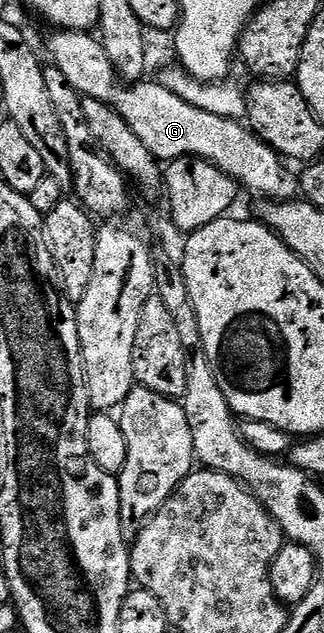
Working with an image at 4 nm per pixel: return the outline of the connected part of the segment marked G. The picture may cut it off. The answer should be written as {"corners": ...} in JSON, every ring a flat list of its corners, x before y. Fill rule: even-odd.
{"corners":[[56,29,48,37,48,53,52,56,51,64,56,66,58,71,62,71,66,83,73,88,73,91,78,93,81,98,98,99,116,109,118,115,122,115,122,119,126,119,126,123,130,123,130,127,142,139,142,143,146,143,146,147,150,147,150,151,158,161,167,163,167,161,176,161,179,157,209,161,211,165,217,165,227,177,231,177,243,188,245,185,250,192,261,193,264,197,273,197,276,201,290,200,289,202,291,202,299,194,299,176,295,172,292,174,287,169,289,166,286,164,285,158,274,152,265,141,260,140,247,124,231,121,222,115,210,115,210,111,198,111,198,107,190,107,190,103,186,103,186,99,178,99,178,95,174,95,174,91,166,91,166,87,156,79,122,83,122,77,117,72,103,40,99,36,79,29]]}

